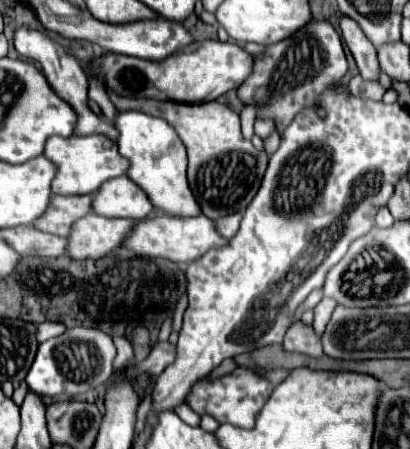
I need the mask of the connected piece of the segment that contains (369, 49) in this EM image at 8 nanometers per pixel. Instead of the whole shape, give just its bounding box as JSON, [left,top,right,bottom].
[340,17,380,81]

